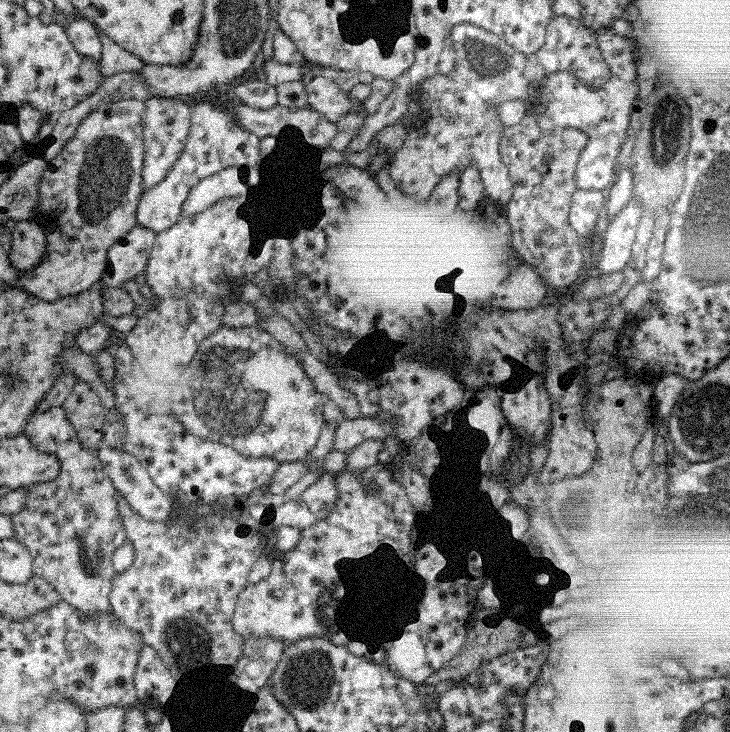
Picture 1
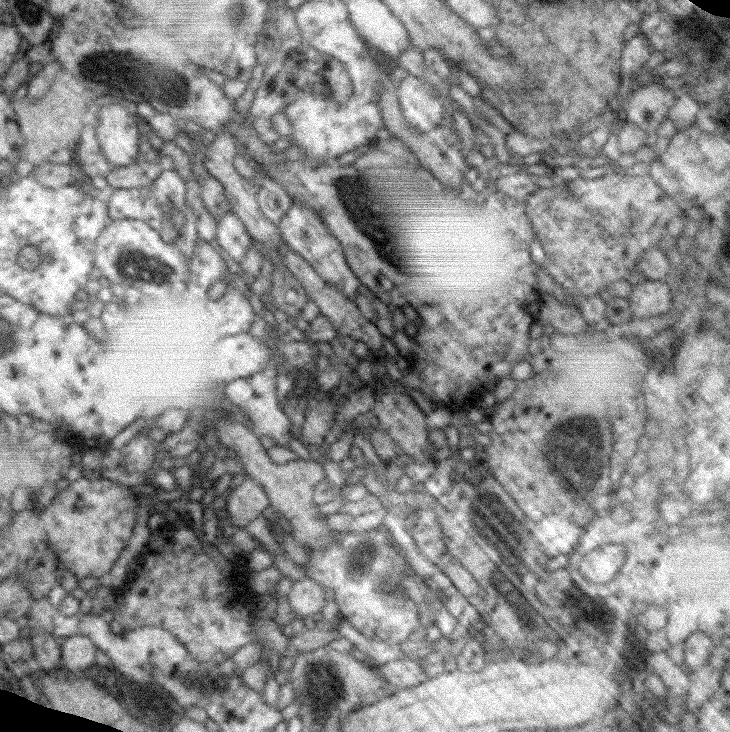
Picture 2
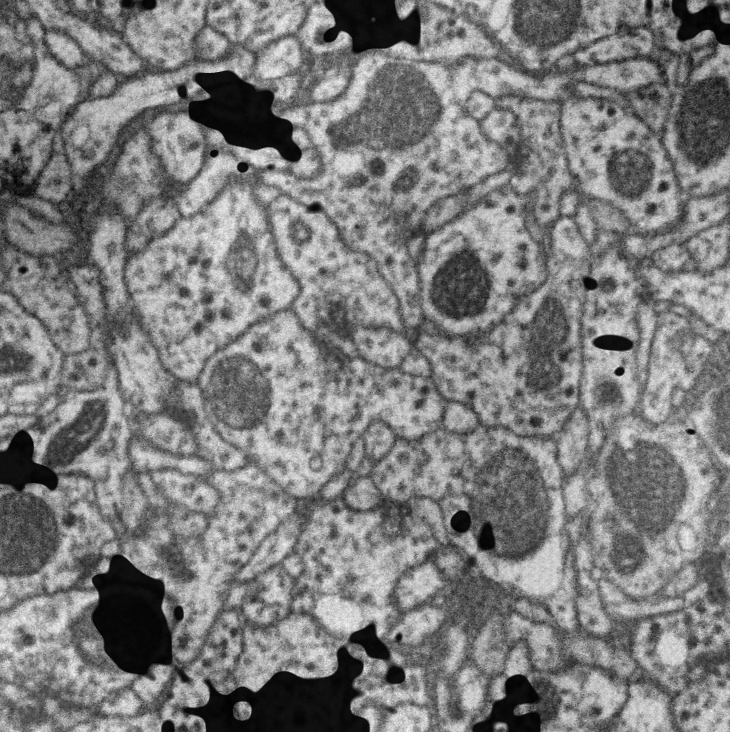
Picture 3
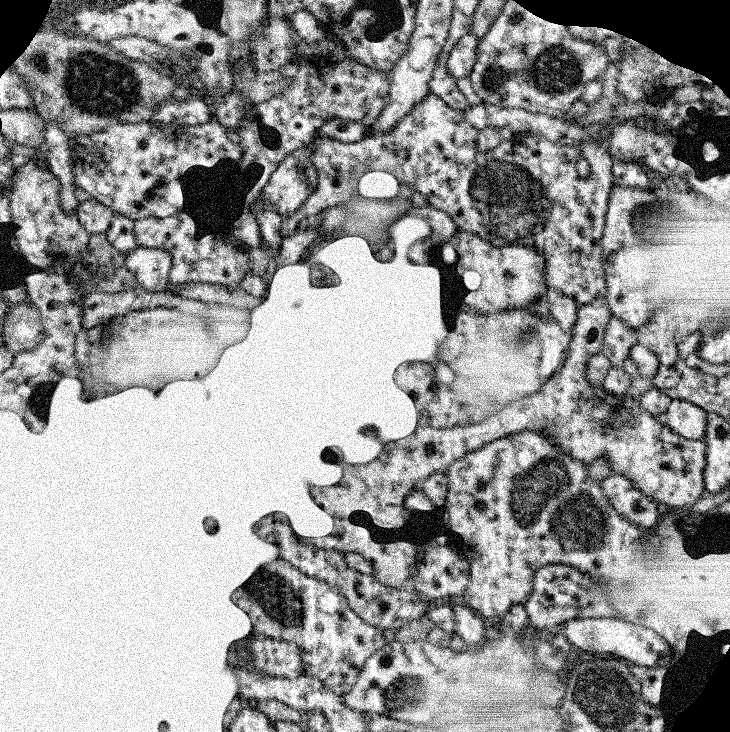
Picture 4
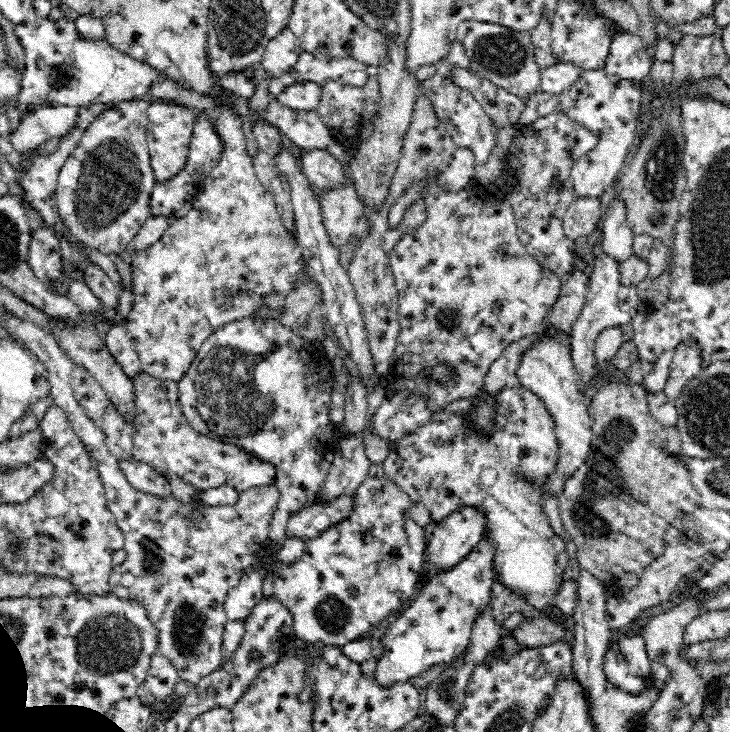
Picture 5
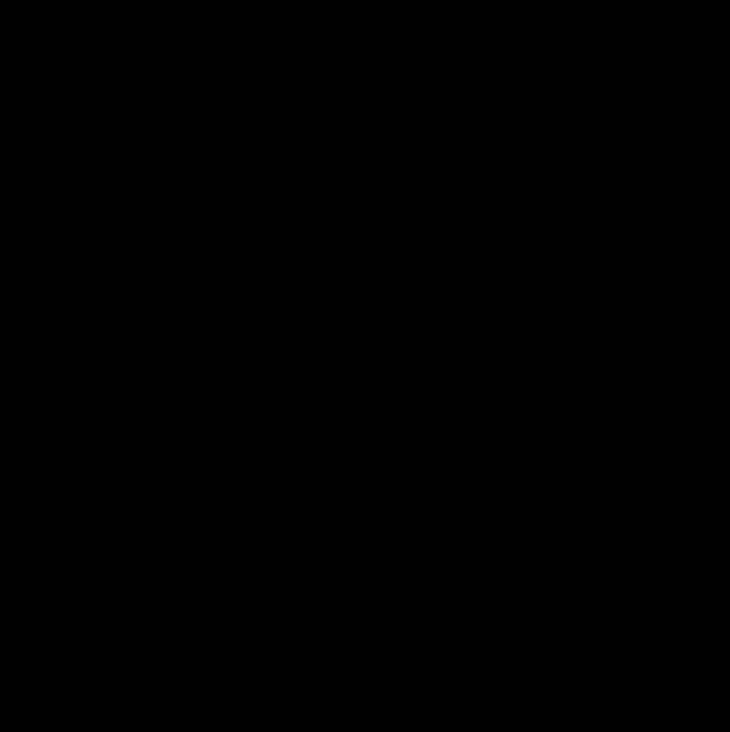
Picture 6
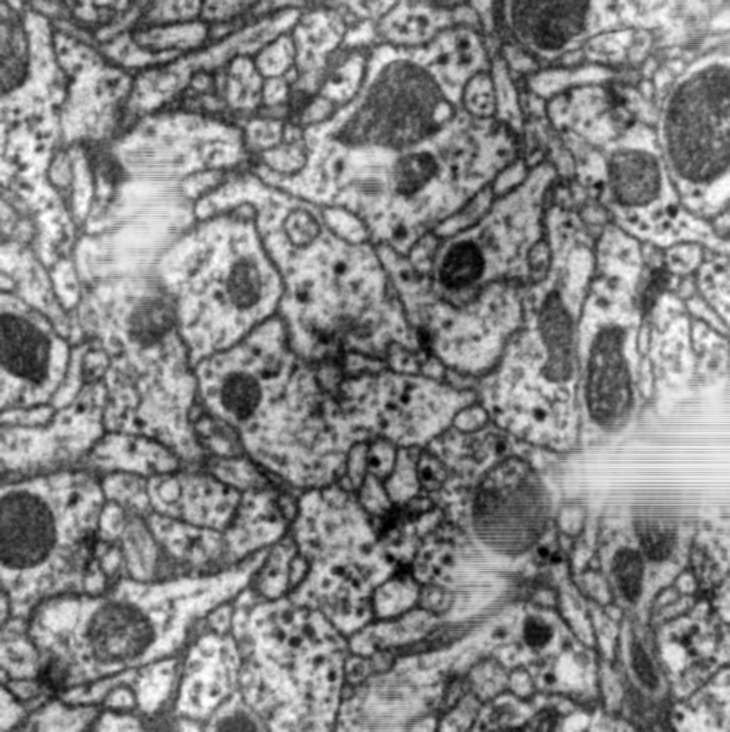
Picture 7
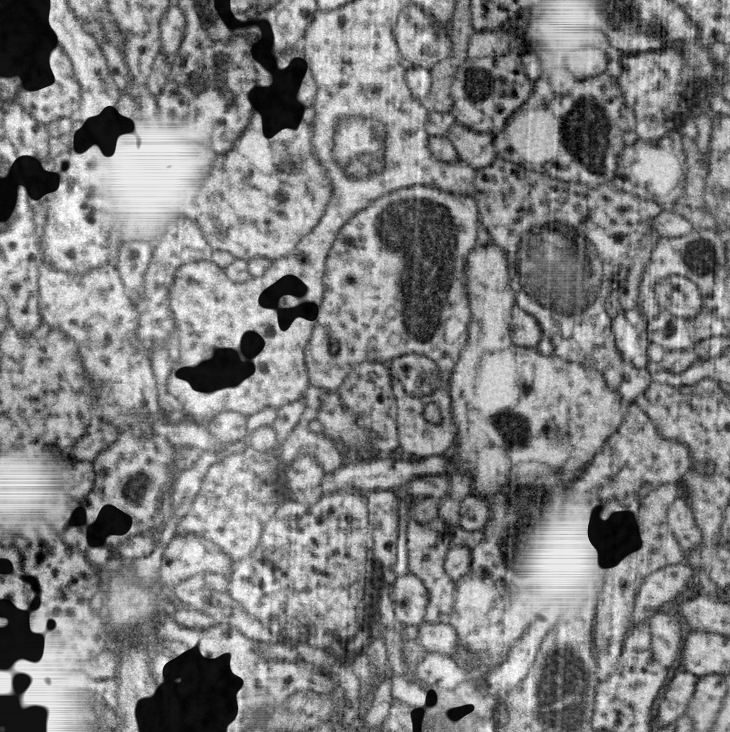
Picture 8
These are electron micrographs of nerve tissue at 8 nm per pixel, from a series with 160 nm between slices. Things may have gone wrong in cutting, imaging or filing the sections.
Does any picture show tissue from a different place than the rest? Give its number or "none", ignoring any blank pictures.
2

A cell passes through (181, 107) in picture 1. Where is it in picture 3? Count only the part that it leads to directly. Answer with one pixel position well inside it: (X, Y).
(178, 137)

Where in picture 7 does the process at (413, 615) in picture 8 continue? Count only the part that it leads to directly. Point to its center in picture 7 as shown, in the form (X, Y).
(400, 595)

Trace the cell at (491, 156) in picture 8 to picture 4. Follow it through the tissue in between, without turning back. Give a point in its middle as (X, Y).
(618, 337)

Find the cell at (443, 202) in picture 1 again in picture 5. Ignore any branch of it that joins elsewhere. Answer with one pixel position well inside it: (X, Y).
(461, 173)

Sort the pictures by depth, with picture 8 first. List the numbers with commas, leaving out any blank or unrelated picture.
8, 4, 7, 3, 5, 1

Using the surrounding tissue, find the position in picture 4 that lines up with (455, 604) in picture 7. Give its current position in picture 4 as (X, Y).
(112, 340)

